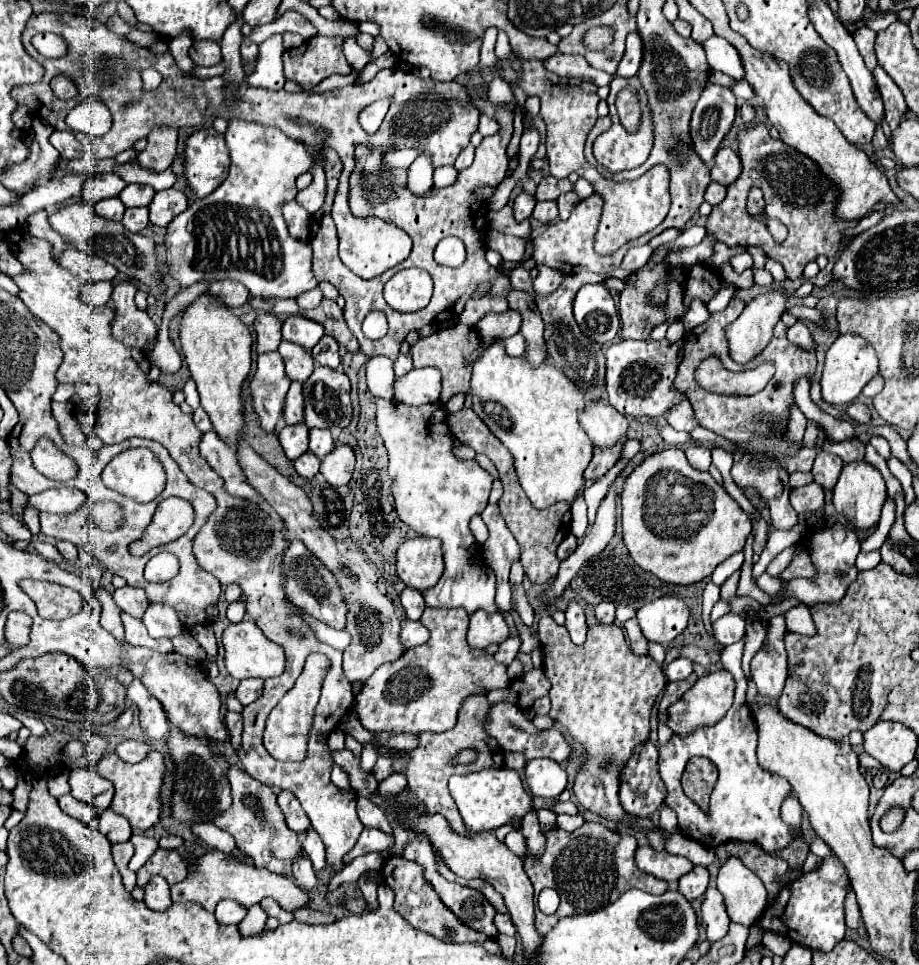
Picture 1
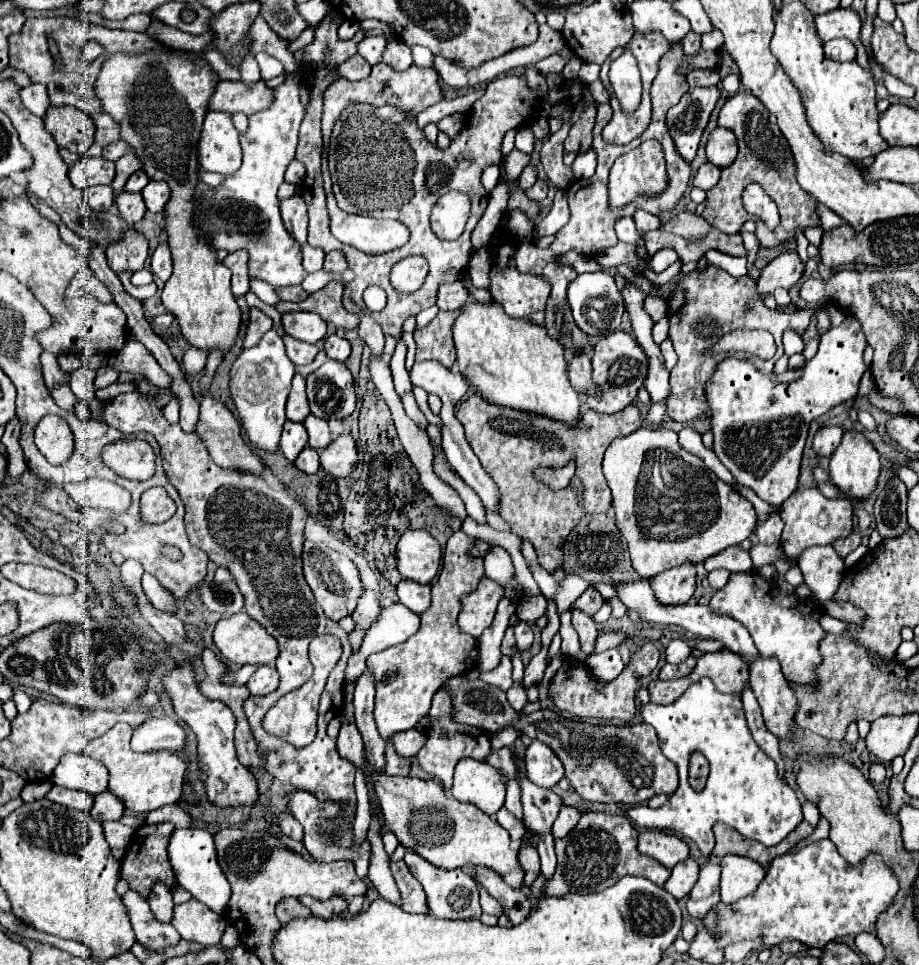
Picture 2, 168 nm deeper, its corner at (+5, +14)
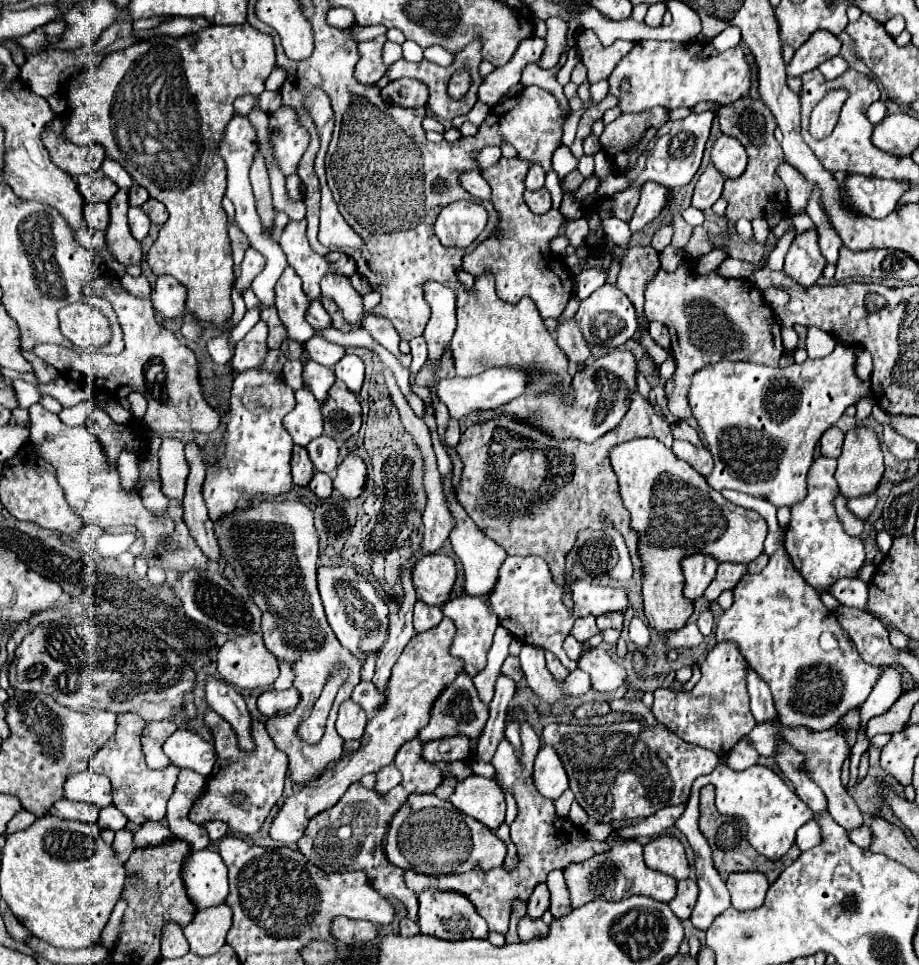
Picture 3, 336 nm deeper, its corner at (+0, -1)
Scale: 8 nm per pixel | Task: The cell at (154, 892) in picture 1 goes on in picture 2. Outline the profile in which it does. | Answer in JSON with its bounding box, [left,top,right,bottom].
[147,884,175,924]

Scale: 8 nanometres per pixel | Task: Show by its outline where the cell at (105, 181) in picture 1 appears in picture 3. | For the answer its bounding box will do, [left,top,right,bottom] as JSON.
[76,169,118,203]

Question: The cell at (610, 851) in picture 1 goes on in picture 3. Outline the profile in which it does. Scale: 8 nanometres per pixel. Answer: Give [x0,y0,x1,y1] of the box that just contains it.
[564,833,676,909]

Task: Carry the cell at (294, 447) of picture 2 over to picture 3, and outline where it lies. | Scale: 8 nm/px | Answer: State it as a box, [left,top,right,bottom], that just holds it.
[290,445,314,487]

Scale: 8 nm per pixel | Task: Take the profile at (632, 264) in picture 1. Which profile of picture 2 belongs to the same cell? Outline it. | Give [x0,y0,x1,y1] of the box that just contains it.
[615,216,639,244]

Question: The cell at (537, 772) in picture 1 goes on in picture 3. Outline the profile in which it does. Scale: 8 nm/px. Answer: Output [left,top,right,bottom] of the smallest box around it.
[532,747,568,799]

